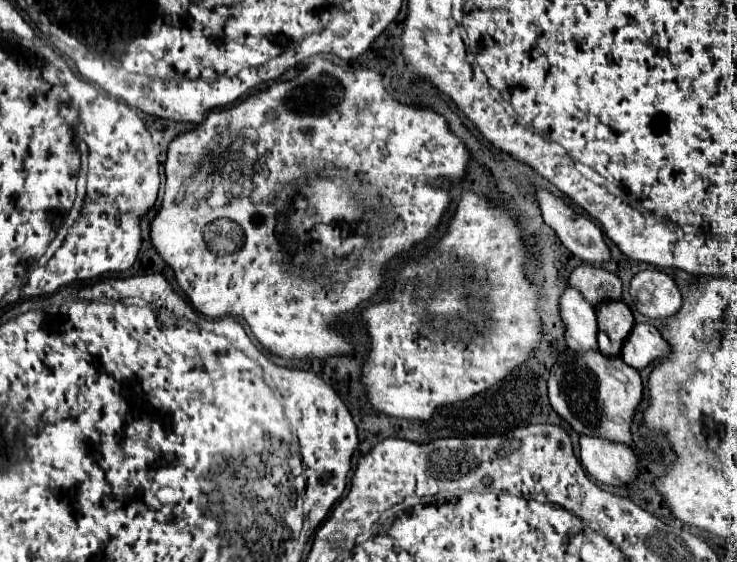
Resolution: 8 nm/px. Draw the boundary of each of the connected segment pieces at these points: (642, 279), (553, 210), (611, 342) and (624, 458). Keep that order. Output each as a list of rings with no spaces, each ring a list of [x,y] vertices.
[[[647,269],[633,277],[631,297],[641,315],[649,319],[671,317],[681,309],[681,293],[675,281],[659,269]]]
[[[537,189],[537,199],[545,223],[559,235],[561,243],[573,255],[591,265],[601,265],[611,259],[611,251],[603,241],[599,227],[577,215],[571,207],[545,189]]]
[[[601,303],[599,317],[599,351],[605,357],[619,357],[625,339],[633,329],[633,315],[625,303]]]
[[[581,437],[581,463],[601,483],[625,485],[639,475],[637,455],[623,443]]]

